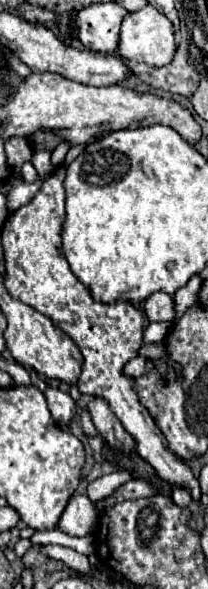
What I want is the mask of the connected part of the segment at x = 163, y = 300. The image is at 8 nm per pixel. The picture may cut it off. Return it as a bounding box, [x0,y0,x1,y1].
[145,292,175,322]

